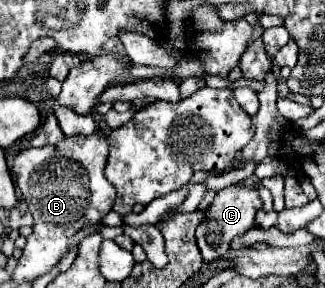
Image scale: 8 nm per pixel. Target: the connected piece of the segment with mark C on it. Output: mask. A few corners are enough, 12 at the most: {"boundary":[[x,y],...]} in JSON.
{"boundary":[[255,188],[217,192],[197,228],[209,264],[233,238],[253,228],[261,198]]}

